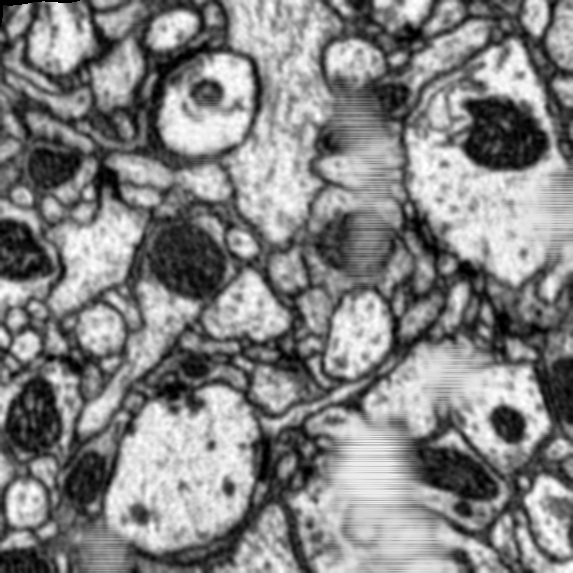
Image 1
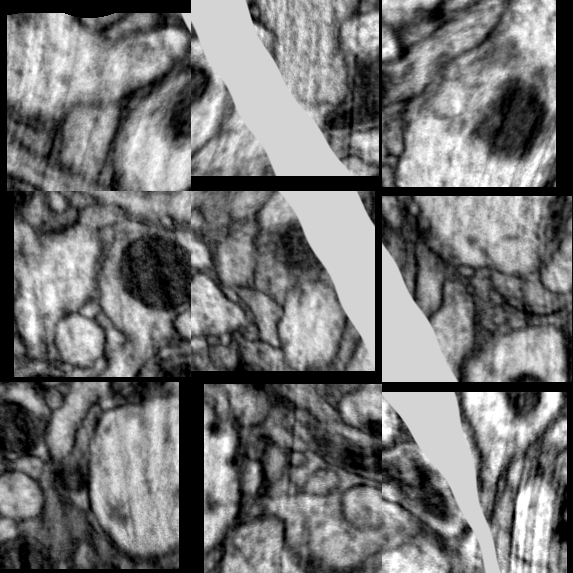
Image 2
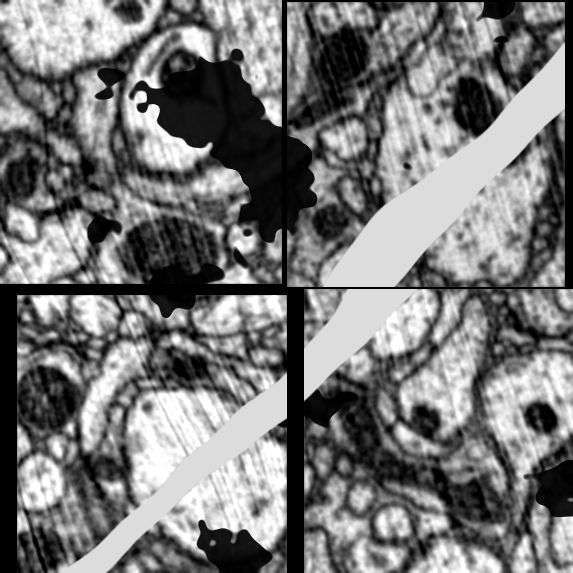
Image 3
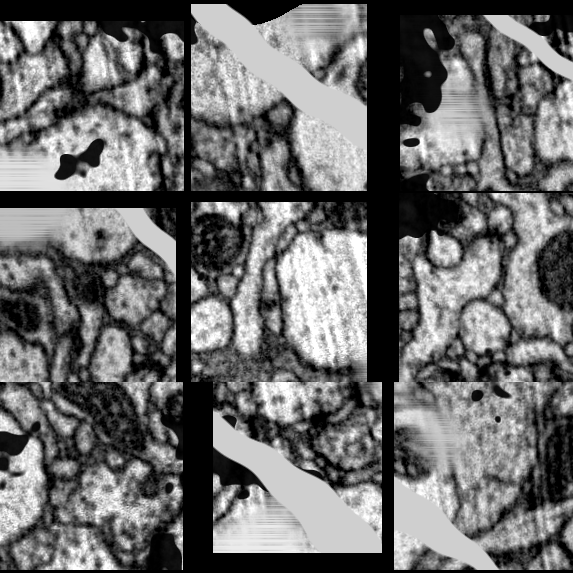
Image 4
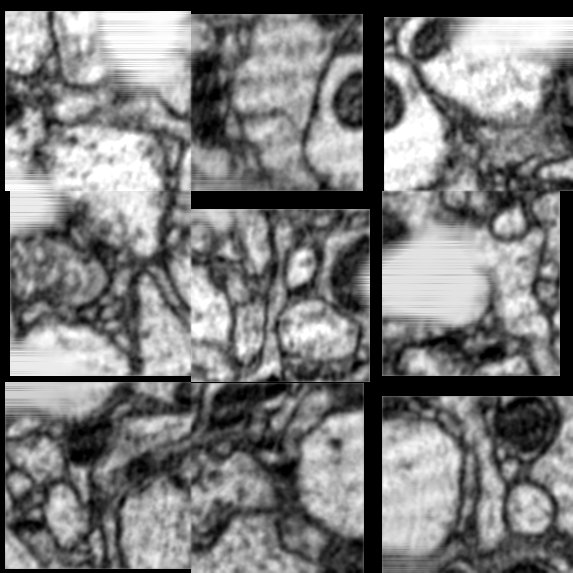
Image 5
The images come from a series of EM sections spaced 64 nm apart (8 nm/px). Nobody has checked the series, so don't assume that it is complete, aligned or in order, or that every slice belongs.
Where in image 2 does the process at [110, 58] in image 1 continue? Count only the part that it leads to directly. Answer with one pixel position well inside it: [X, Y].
[88, 133]

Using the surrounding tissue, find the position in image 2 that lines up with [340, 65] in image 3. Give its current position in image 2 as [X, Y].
[373, 83]

